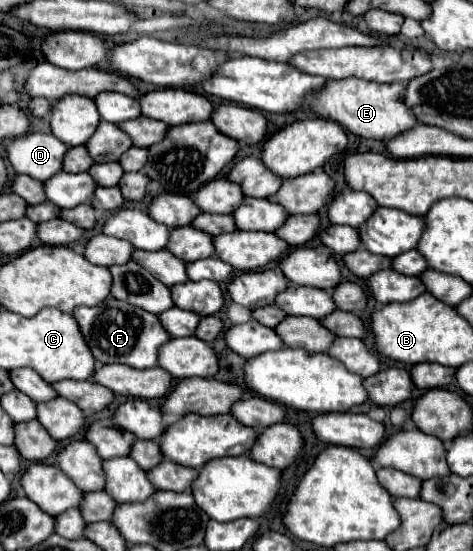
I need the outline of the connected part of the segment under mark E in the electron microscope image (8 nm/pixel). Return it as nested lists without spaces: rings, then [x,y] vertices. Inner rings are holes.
[[[355,77],[341,79],[341,81],[331,79],[331,83],[327,83],[327,91],[323,91],[323,95],[319,95],[315,103],[311,103],[311,109],[323,119],[337,121],[353,135],[367,137],[367,139],[391,139],[397,133],[403,133],[417,123],[413,113],[405,107],[403,95],[405,95],[403,83],[381,85]]]

